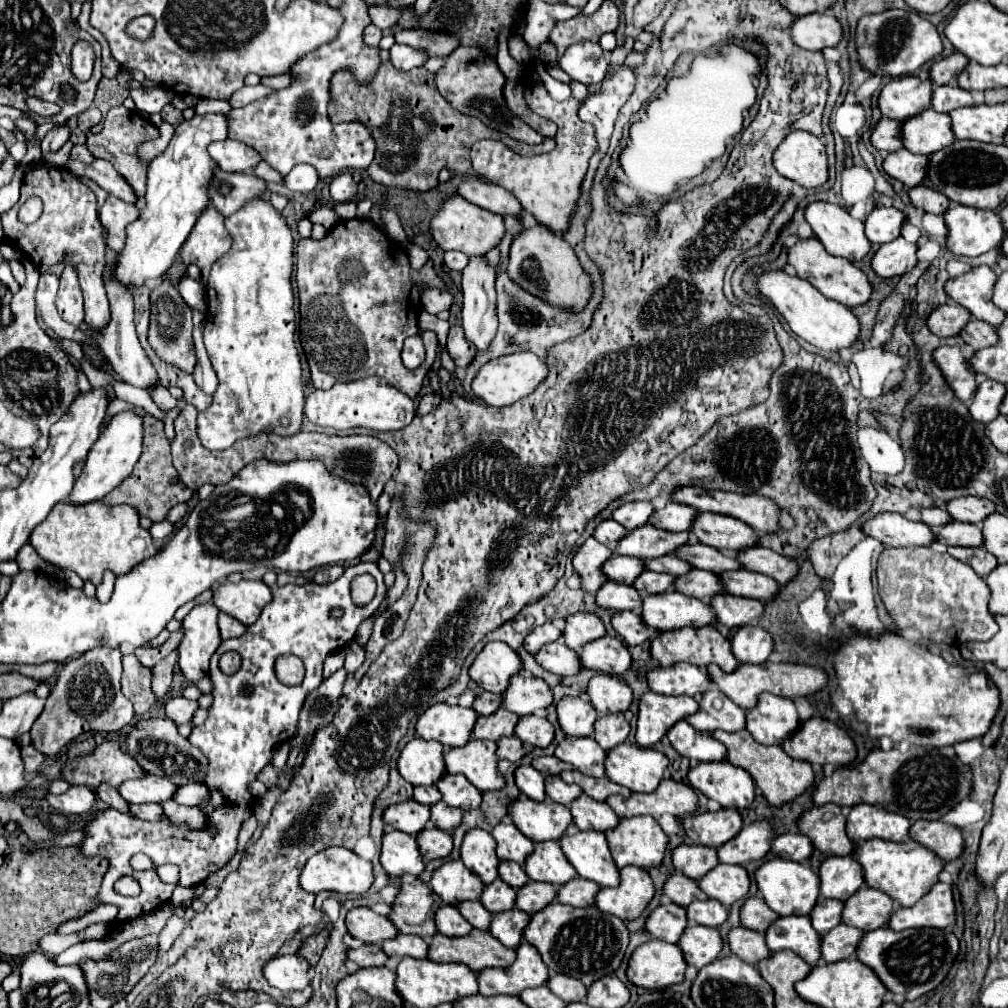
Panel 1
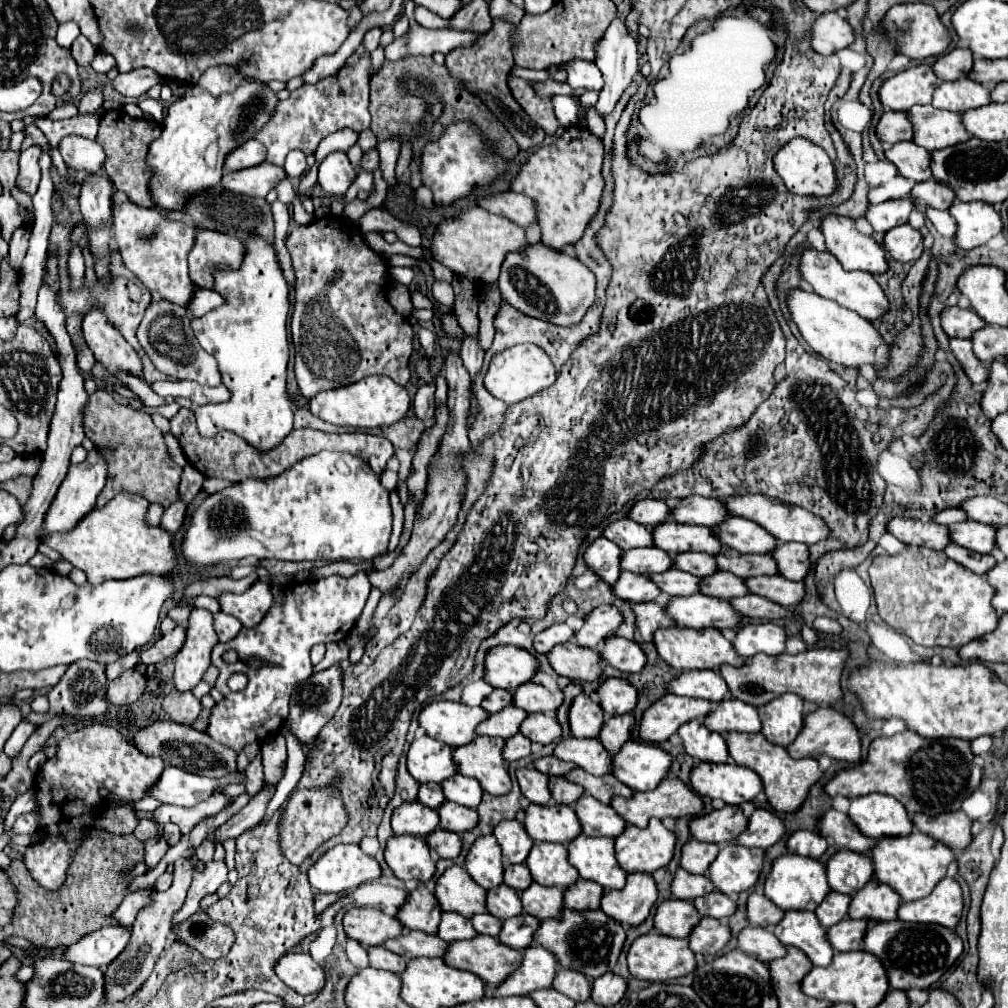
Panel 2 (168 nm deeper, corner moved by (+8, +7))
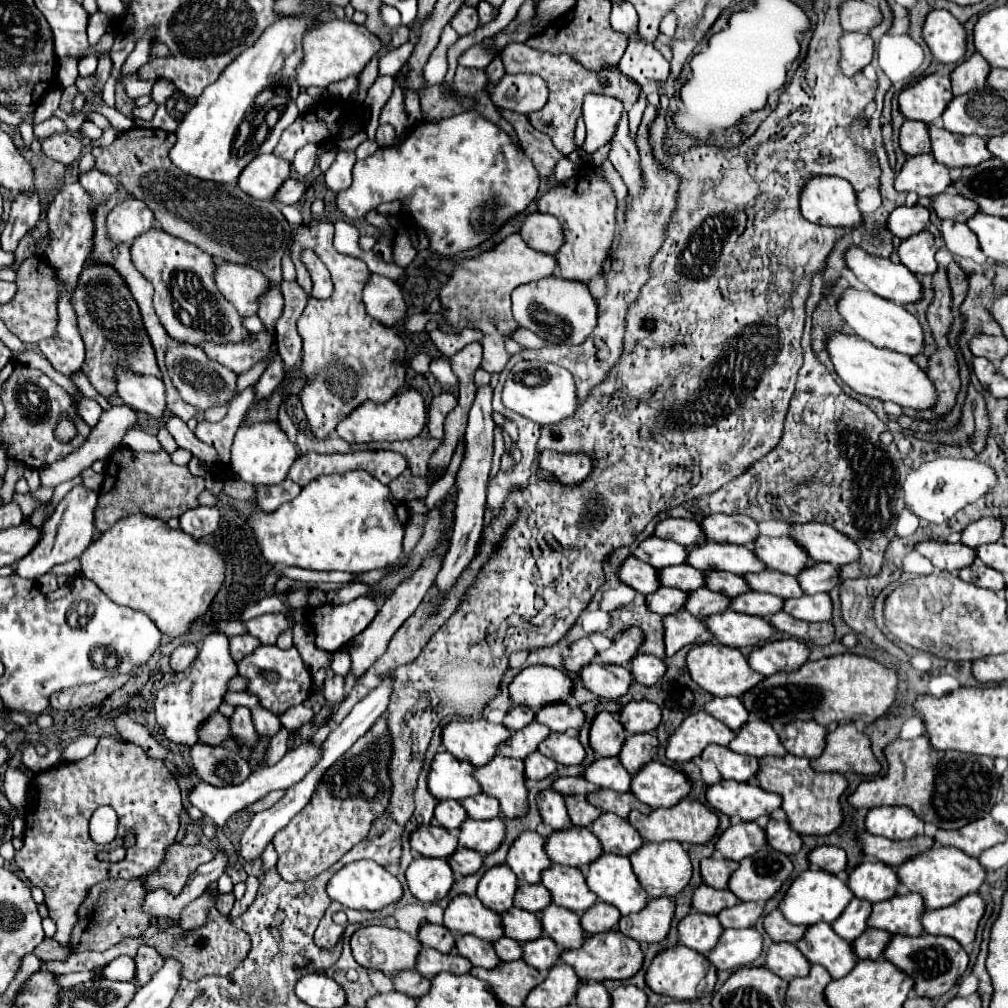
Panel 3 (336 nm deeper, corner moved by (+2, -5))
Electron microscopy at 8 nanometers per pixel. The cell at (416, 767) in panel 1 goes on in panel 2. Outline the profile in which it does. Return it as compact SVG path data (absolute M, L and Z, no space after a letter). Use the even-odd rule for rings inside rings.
M431 736L413 740L407 754L407 768L411 776L421 784L427 782L439 784L457 774L453 750Z

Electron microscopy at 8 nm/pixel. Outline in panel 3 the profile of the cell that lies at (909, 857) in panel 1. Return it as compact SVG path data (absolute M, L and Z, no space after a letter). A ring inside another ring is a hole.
M931 846L923 854L917 854L915 858L903 862L897 868L897 878L909 892L921 894L925 910L935 910L935 908L945 908L971 892L977 892L985 880L985 870L979 866L977 858L971 858L957 848Z

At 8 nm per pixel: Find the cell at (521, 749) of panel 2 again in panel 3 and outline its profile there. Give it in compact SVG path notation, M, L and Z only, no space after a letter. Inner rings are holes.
M541 752L529 754L525 758L525 776L531 780L541 780L545 776L551 776L555 772L555 768L557 768L557 762L549 760Z

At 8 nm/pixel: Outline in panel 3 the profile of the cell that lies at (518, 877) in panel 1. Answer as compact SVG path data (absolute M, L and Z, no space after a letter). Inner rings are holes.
M519 884L517 894L515 894L515 906L529 910L529 912L541 912L547 904L551 902L551 894L547 892L547 888L543 884L535 884L535 886L527 886L527 884Z

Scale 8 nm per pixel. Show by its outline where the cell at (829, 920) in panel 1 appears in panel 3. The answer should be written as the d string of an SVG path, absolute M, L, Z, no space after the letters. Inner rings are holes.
M853 898L851 906L843 912L843 918L839 922L833 922L833 930L847 942L853 942L865 928L867 928L867 918L871 914L871 902Z

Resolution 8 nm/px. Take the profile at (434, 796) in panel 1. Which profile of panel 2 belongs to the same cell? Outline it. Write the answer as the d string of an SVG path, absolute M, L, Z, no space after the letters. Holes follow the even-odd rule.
M421 786L417 800L419 800L421 804L437 810L437 808L445 802L445 794L443 794L441 786Z

